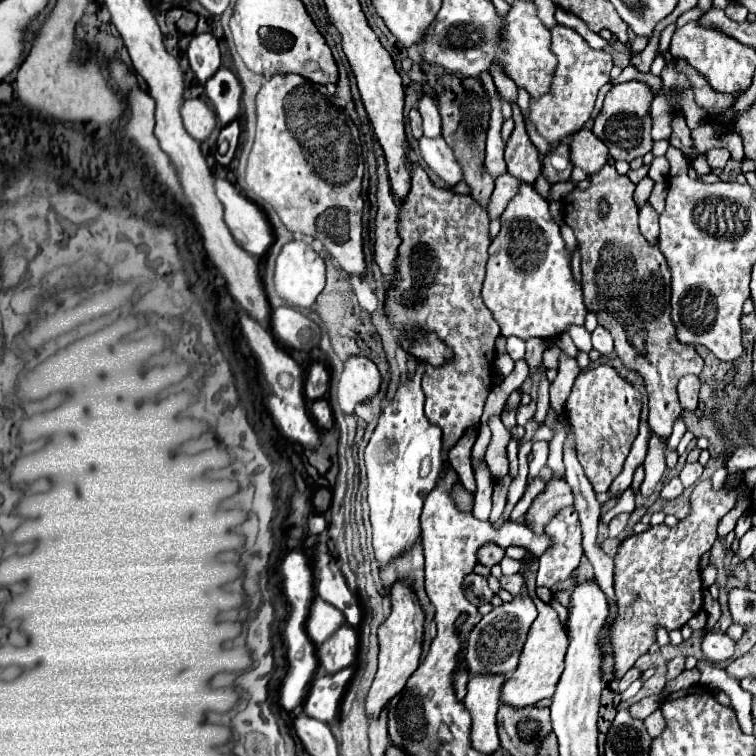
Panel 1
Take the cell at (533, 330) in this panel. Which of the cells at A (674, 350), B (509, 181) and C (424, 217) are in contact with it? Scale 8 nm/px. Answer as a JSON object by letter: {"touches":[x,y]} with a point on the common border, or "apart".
{"A":{"touches":[583,298]},"B":{"touches":[511,199]},"C":{"touches":[481,291]}}

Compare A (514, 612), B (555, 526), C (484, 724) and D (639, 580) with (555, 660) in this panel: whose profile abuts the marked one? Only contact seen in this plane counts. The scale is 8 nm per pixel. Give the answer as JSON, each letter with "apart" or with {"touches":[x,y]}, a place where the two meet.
{"A":{"touches":[528,630]},"B":{"touches":[536,572]},"C":{"touches":[501,689]},"D":"apart"}

